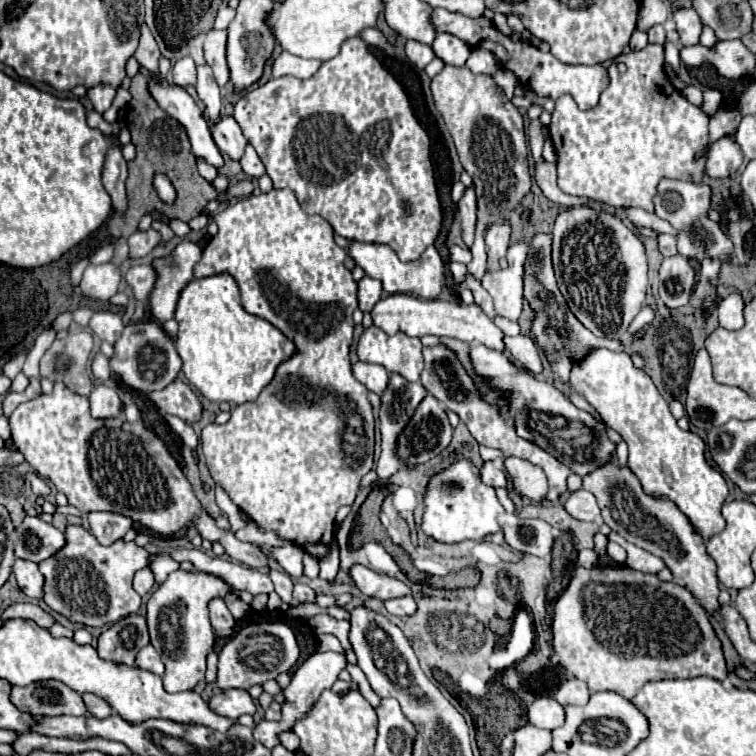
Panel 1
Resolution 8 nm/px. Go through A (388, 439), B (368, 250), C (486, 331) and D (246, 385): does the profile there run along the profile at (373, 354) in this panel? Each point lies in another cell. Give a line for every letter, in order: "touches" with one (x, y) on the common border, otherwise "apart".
A: touches (404, 377)
B: apart
C: touches (395, 333)
D: apart

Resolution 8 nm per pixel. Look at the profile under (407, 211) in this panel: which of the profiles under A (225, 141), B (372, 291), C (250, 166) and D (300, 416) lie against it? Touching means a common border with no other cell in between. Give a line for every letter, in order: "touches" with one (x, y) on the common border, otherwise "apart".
A: touches (240, 128)
B: apart
C: touches (259, 157)
D: touches (304, 209)

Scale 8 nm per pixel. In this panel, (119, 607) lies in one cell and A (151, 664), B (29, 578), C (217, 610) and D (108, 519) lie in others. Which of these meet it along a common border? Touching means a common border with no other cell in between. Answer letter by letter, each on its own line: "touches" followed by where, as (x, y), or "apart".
A: apart
B: touches (43, 577)
C: apart
D: touches (99, 542)

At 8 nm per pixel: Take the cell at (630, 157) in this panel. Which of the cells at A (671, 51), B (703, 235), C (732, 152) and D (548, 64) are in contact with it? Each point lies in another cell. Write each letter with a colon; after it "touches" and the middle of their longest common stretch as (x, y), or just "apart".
A: touches (664, 55)
B: touches (669, 178)
C: touches (704, 165)
D: touches (598, 97)

